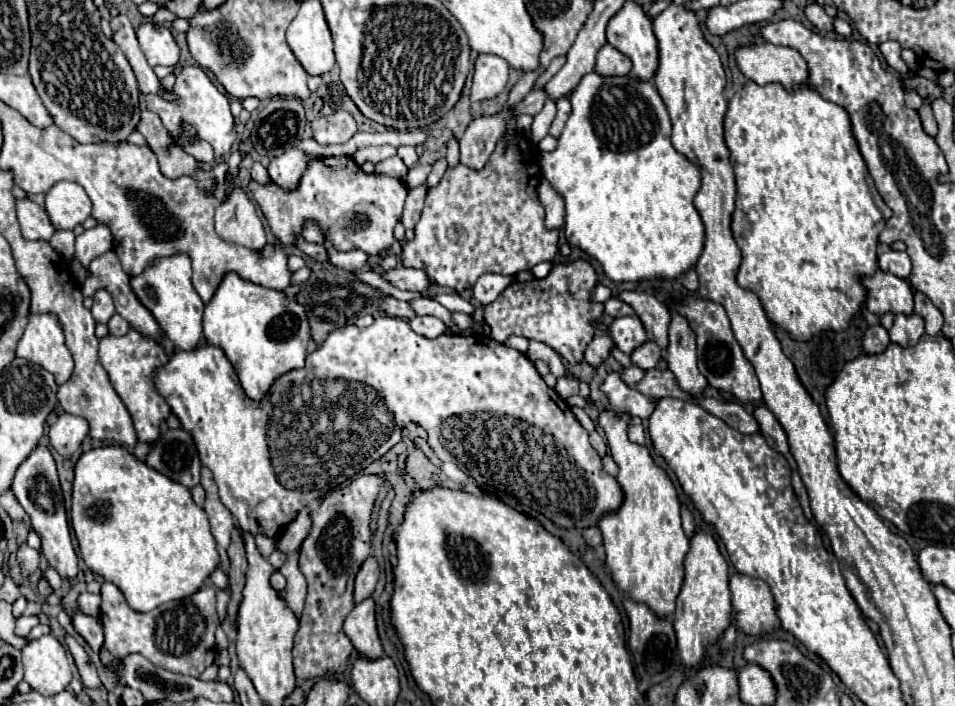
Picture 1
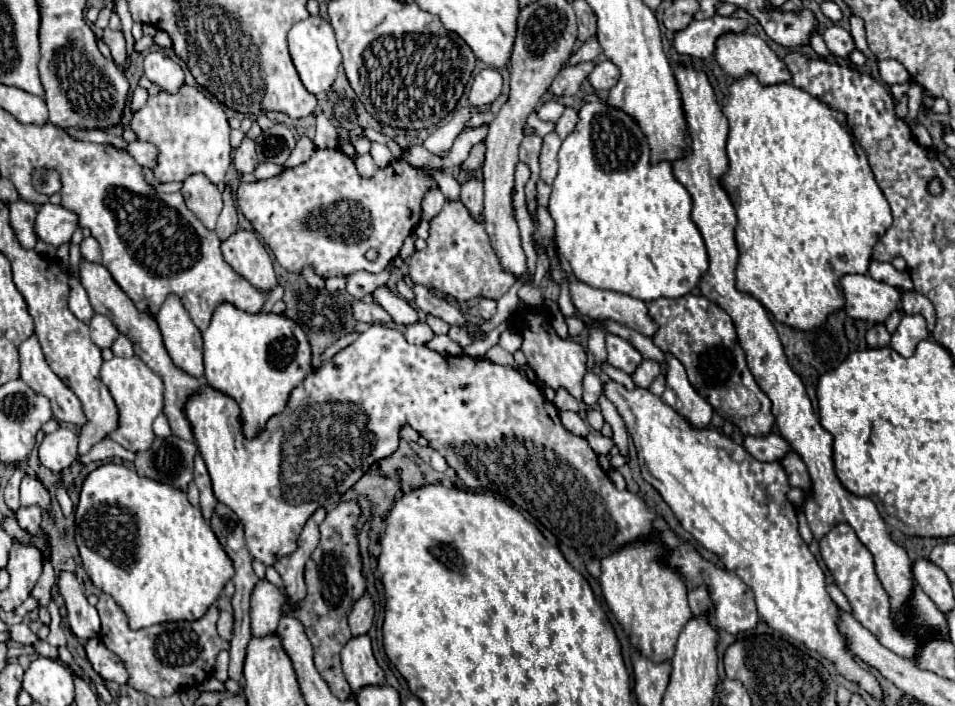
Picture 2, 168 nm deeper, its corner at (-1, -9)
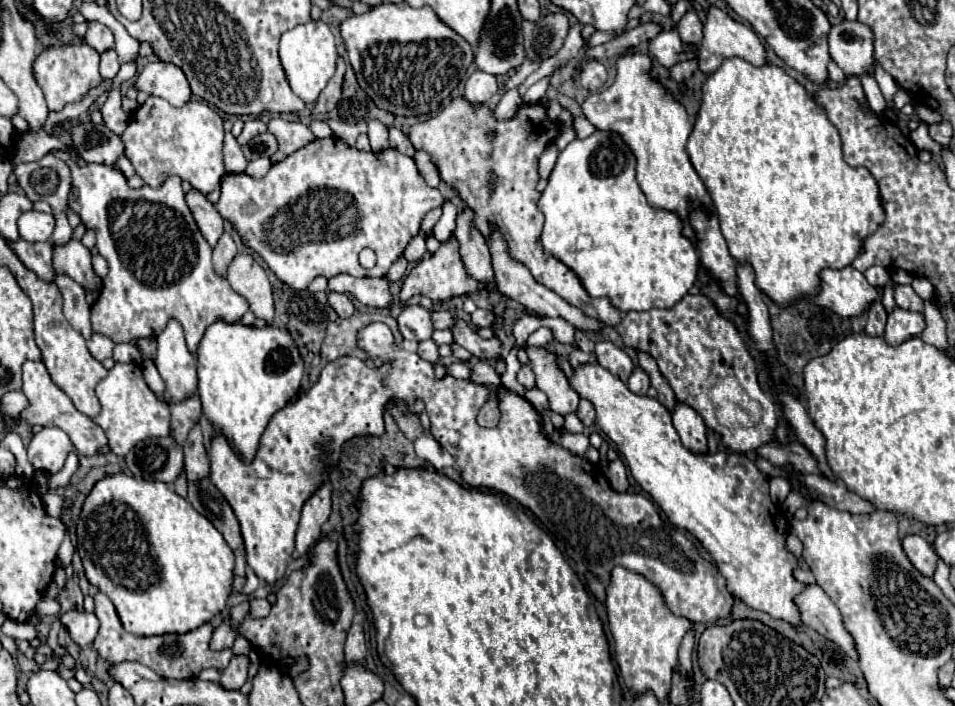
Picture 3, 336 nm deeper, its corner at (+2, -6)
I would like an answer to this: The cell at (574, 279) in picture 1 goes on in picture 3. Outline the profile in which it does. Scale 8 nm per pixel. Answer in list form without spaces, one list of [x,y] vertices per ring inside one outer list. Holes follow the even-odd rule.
[[[527,346],[529,366],[535,374],[535,384],[549,398],[549,408],[565,416],[577,410],[579,394],[571,388],[569,376],[561,368],[561,358],[547,348]]]

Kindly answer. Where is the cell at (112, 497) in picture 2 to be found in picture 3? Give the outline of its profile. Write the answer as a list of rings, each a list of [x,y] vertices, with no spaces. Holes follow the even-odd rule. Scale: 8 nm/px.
[[[123,472],[95,482],[77,522],[77,550],[87,580],[109,596],[121,624],[137,636],[189,632],[225,610],[233,582],[233,552],[217,528],[163,482],[139,480]]]

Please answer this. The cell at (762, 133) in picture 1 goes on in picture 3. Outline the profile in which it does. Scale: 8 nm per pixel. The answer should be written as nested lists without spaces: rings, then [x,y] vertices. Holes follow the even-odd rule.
[[[727,58],[717,72],[713,72],[705,84],[703,84],[703,102],[701,102],[701,110],[695,122],[695,128],[689,136],[689,158],[693,168],[697,170],[697,174],[701,176],[707,192],[711,194],[713,206],[717,210],[719,222],[721,222],[721,232],[727,240],[729,252],[731,256],[739,262],[745,264],[749,262],[755,270],[755,284],[759,290],[763,290],[777,306],[791,306],[797,300],[803,298],[811,298],[819,294],[821,288],[821,270],[823,268],[845,268],[851,266],[853,260],[857,258],[857,254],[861,252],[863,246],[863,238],[871,236],[871,232],[875,232],[879,228],[879,224],[883,224],[883,204],[881,204],[881,196],[879,196],[879,186],[875,182],[875,178],[871,176],[871,172],[867,172],[867,168],[853,168],[843,160],[843,150],[841,150],[841,140],[839,140],[839,130],[829,122],[825,110],[815,104],[809,96],[807,90],[793,80],[791,76],[787,76],[779,66],[753,66],[741,58]]]

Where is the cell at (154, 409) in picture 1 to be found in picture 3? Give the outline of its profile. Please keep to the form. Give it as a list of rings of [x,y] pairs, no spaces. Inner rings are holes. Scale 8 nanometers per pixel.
[[[115,362],[107,376],[97,384],[95,392],[101,402],[101,414],[95,416],[93,422],[105,430],[109,446],[115,454],[125,456],[137,442],[145,438],[169,436],[169,406],[155,398],[143,378],[143,370],[139,364]]]

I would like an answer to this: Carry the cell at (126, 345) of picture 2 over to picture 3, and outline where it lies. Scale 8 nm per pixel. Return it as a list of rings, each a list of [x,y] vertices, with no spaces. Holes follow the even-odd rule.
[[[115,344],[113,360],[115,362],[135,362],[135,364],[141,364],[141,354],[139,354],[139,350],[133,344]]]

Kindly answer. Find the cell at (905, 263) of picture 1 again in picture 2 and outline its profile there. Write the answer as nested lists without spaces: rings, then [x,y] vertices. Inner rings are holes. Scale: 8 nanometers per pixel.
[[[872,261],[870,267],[868,267],[868,275],[876,281],[882,281],[882,283],[888,283],[892,287],[898,287],[898,289],[904,289],[904,291],[912,291],[914,285],[912,285],[912,279],[908,273],[900,273],[896,271],[890,263],[880,263],[880,261]]]

